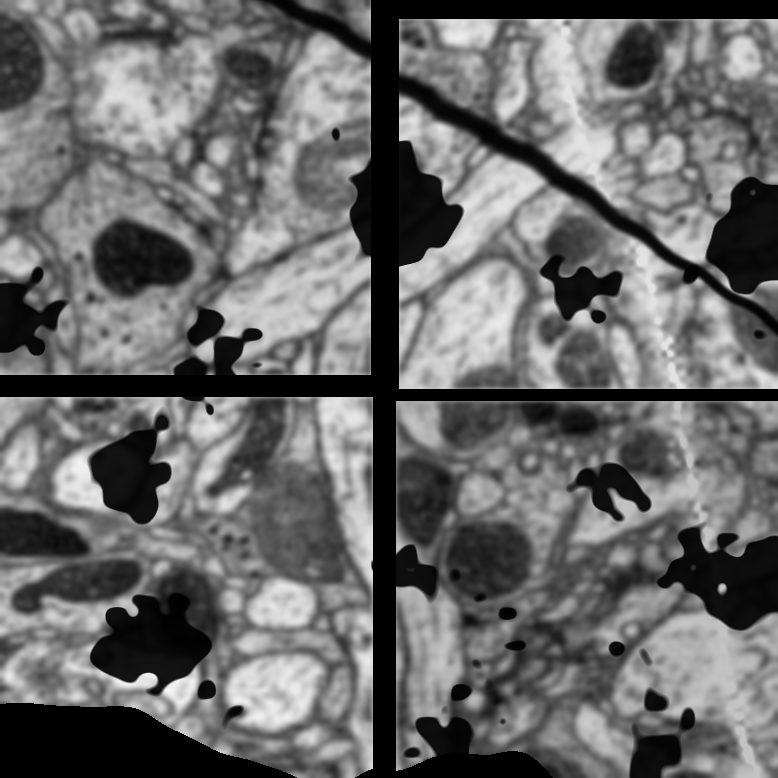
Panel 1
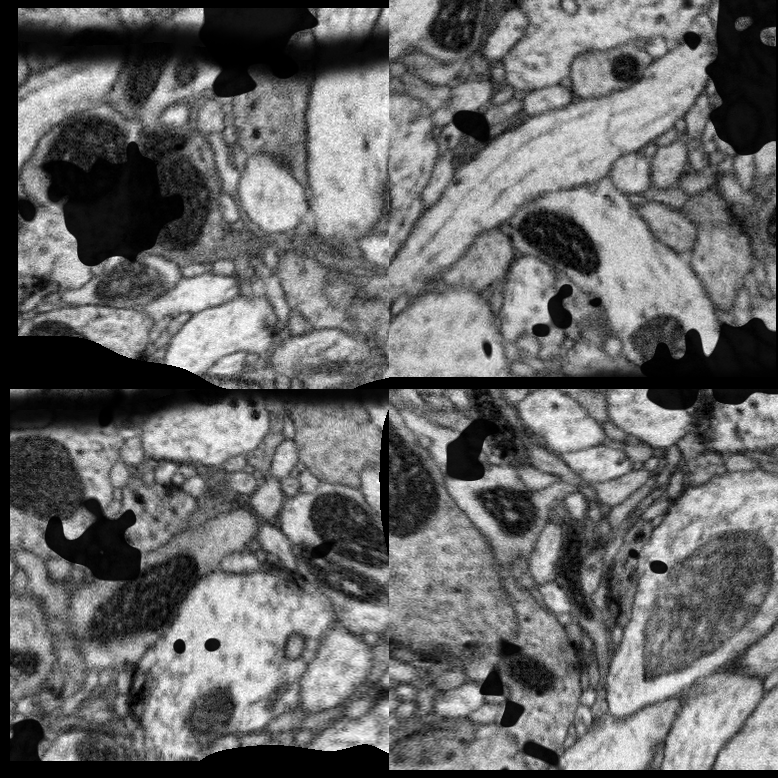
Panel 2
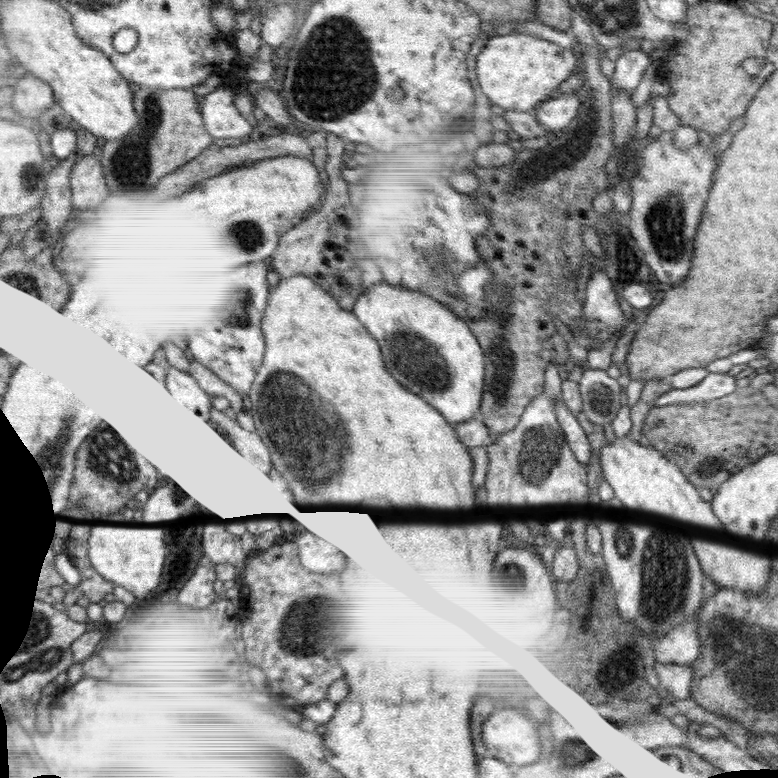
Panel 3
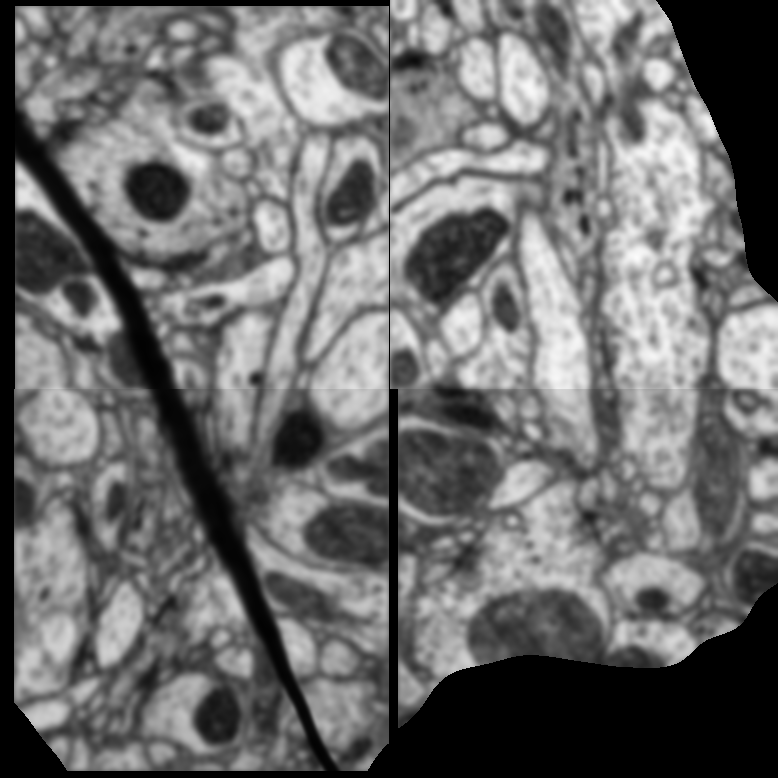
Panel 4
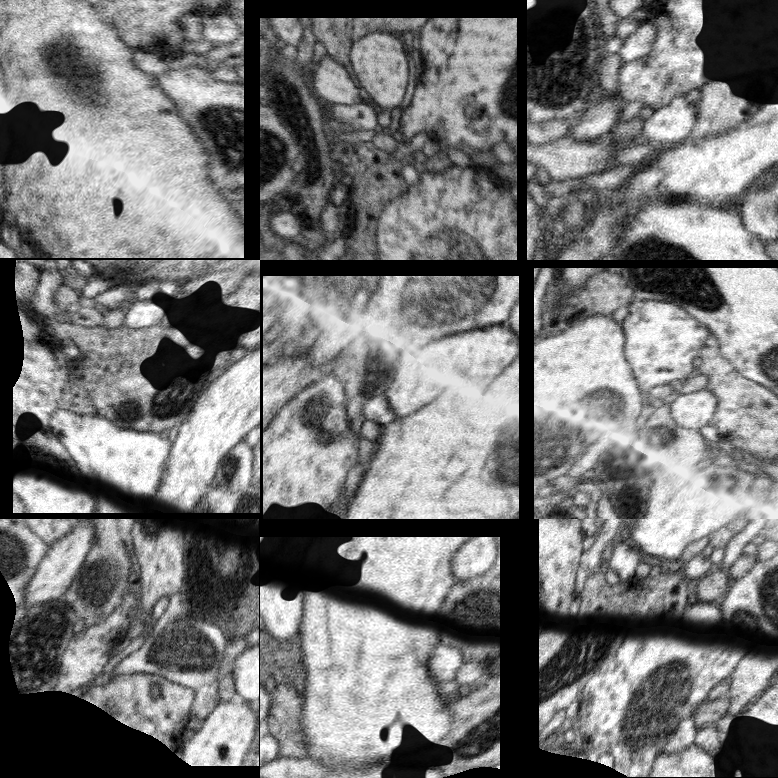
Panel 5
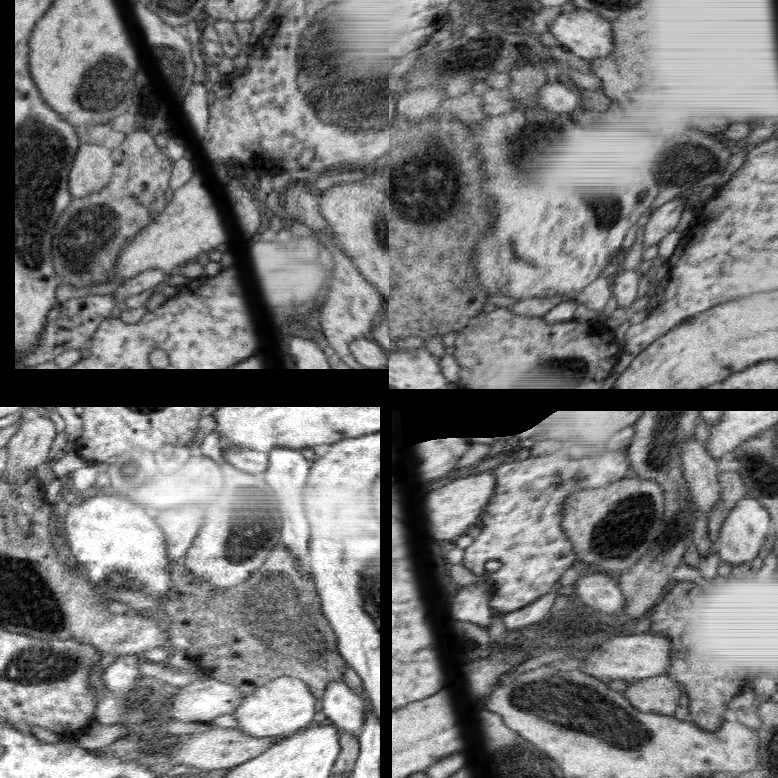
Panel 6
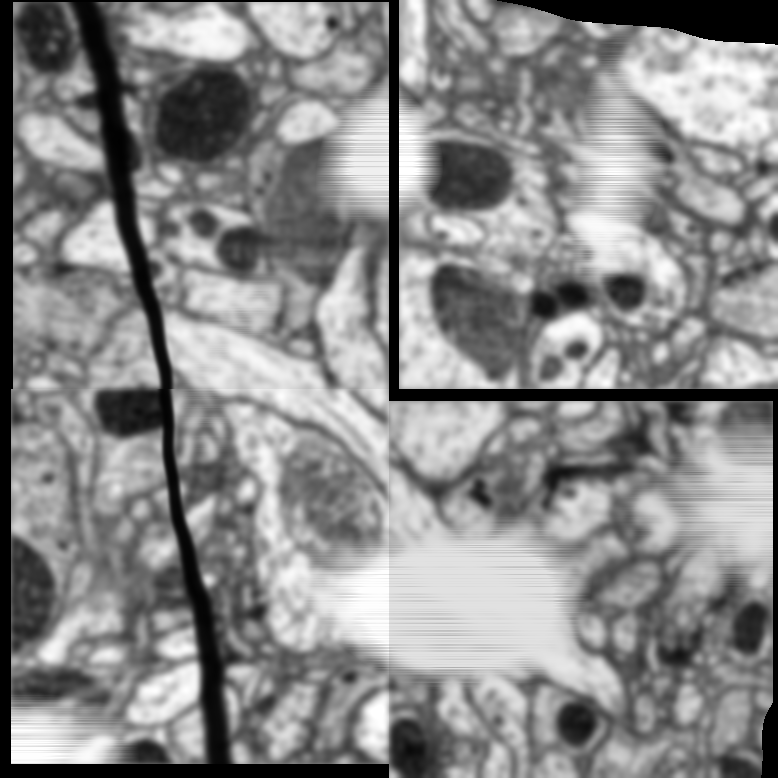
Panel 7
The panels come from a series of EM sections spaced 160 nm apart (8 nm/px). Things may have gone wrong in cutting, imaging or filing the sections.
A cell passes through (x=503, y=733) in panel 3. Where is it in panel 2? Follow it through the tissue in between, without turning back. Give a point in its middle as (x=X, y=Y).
(x=193, y=295)

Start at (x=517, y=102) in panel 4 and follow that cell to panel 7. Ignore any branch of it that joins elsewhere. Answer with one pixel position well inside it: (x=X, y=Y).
(x=304, y=18)

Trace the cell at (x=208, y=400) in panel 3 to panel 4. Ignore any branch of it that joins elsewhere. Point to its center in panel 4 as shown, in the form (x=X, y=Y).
(x=522, y=479)

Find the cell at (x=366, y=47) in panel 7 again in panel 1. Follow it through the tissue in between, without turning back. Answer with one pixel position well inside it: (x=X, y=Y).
(x=254, y=642)

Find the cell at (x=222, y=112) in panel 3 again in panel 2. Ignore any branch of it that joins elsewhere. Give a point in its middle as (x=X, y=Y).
(x=533, y=103)

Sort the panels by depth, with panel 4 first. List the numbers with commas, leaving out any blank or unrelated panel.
4, 6, 1, 7, 2, 5, 3

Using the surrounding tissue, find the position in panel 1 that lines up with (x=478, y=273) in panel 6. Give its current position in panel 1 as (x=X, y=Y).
(x=49, y=132)

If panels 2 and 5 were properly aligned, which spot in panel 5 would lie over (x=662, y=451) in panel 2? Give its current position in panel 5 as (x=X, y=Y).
(x=392, y=117)

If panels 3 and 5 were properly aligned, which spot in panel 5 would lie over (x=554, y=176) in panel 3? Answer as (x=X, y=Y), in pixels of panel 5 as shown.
(x=355, y=150)

